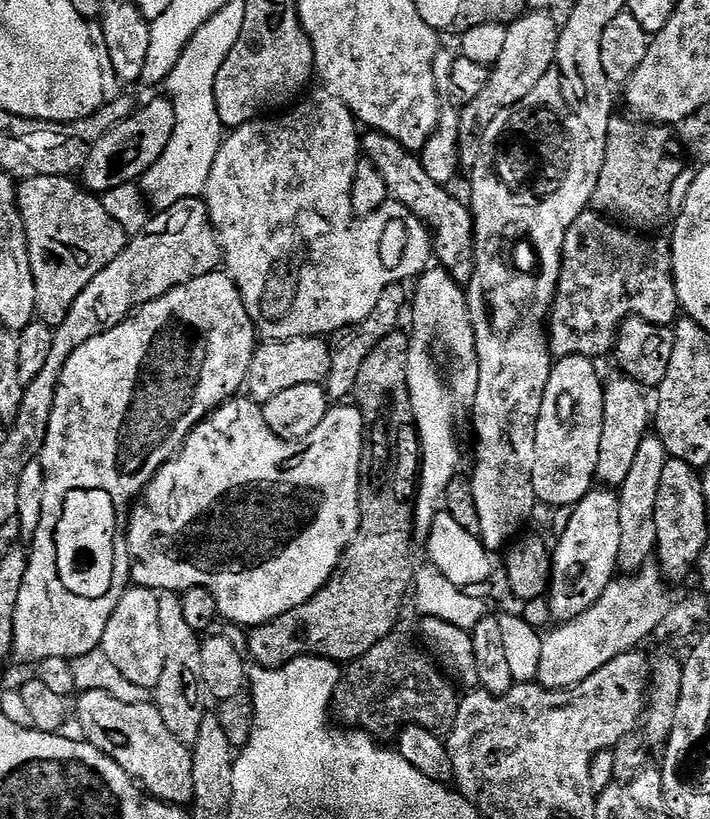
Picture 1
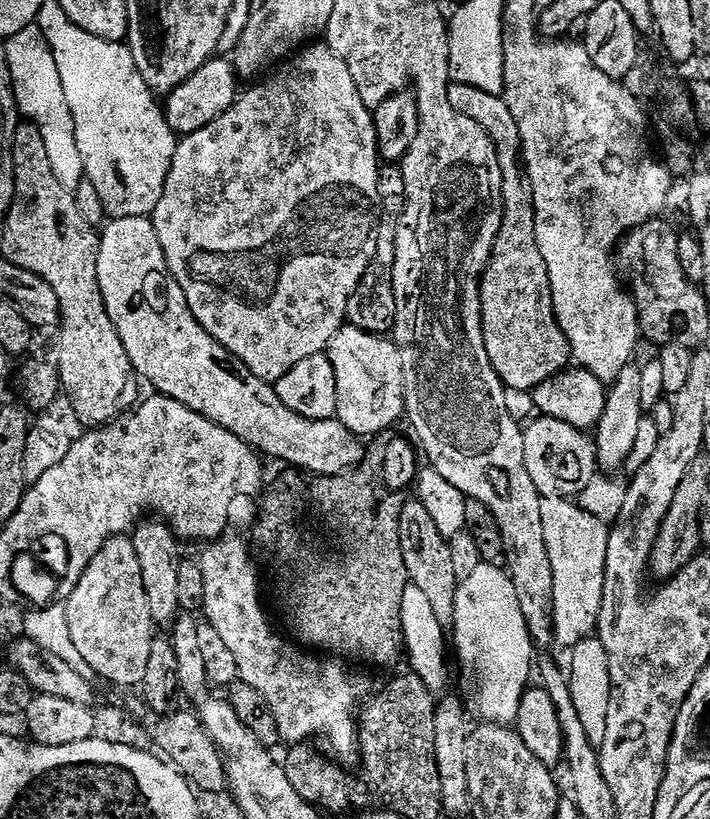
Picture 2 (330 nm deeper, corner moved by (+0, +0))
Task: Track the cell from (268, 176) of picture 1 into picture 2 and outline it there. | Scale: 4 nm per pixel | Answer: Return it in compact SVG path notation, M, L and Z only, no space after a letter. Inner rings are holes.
M316 42L311 46L305 47L303 50L295 53L287 62L281 63L271 75L264 79L256 82L261 82L261 84L254 85L245 96L243 93L243 95L230 106L230 110L226 110L221 116L214 118L214 122L210 122L210 126L202 126L202 130L191 132L190 135L183 137L183 139L177 143L174 162L170 166L170 174L166 178L166 186L162 190L162 198L158 198L158 206L152 211L150 219L154 226L154 230L158 234L158 242L162 242L162 250L166 254L170 270L174 274L178 286L182 286L182 290L186 294L186 302L190 306L194 318L198 318L198 322L202 327L204 327L217 342L222 346L226 346L228 350L233 352L258 378L262 378L269 382L275 382L282 379L290 370L294 370L294 366L298 366L298 362L302 362L302 358L321 355L321 353L327 349L328 344L334 338L334 334L337 330L344 327L346 323L348 305L344 302L347 302L347 300L352 297L352 287L357 283L358 270L363 269L368 261L374 258L374 254L378 250L378 230L380 229L380 195L378 194L378 186L380 185L382 161L380 152L376 148L376 121L374 119L373 109L368 108L366 102L362 102L362 94L358 94L358 86L354 82L353 76L350 74L350 66L346 66L346 62L342 62L342 58L338 58L338 54L334 54L334 50L329 48L327 43ZM328 299L340 300L340 304L323 304L323 300Z

